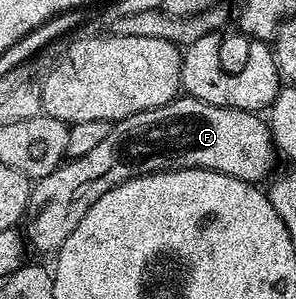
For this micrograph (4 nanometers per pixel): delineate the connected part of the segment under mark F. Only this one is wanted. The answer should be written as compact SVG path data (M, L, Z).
M178 97L162 107L116 120L110 126L107 137L103 137L91 153L62 162L50 175L36 180L29 192L23 235L32 250L34 247L37 251L56 253L61 250L63 241L75 233L75 225L79 225L87 209L91 209L103 193L126 183L128 179L154 171L198 167L257 185L262 182L260 179L270 178L273 155L273 135L264 118L252 111L207 105L198 99Z

